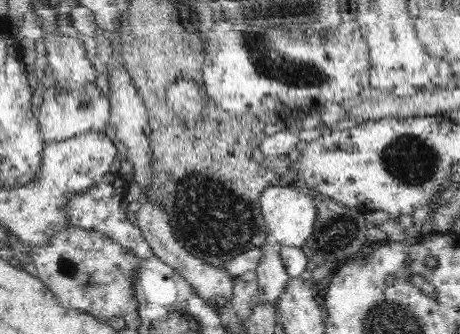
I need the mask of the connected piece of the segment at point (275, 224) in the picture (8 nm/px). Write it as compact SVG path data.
M294 185L265 187L259 197L259 202L268 226L269 239L282 246L301 248L310 237L316 219L317 207L312 199L310 194L300 191Z

